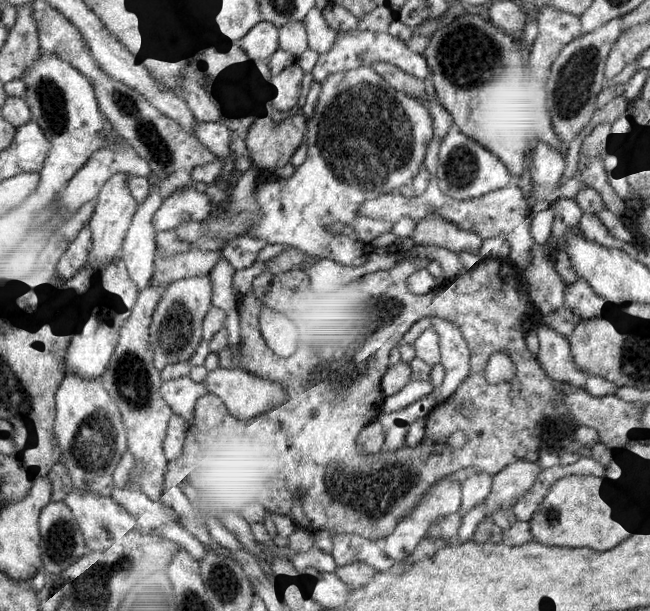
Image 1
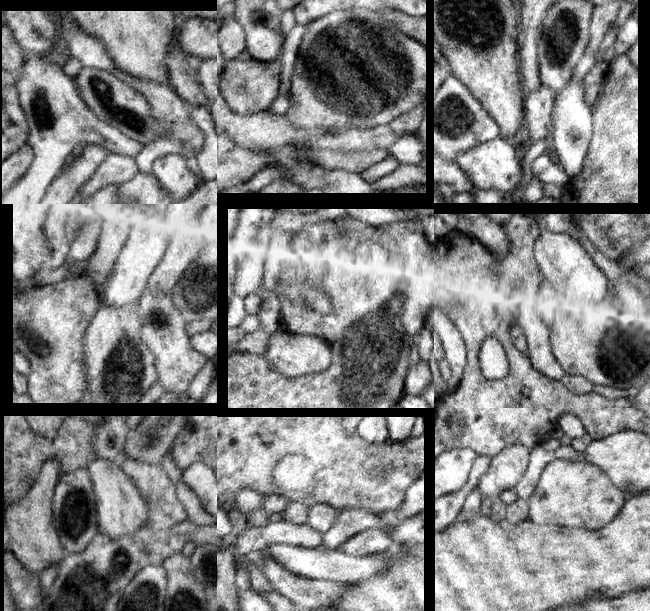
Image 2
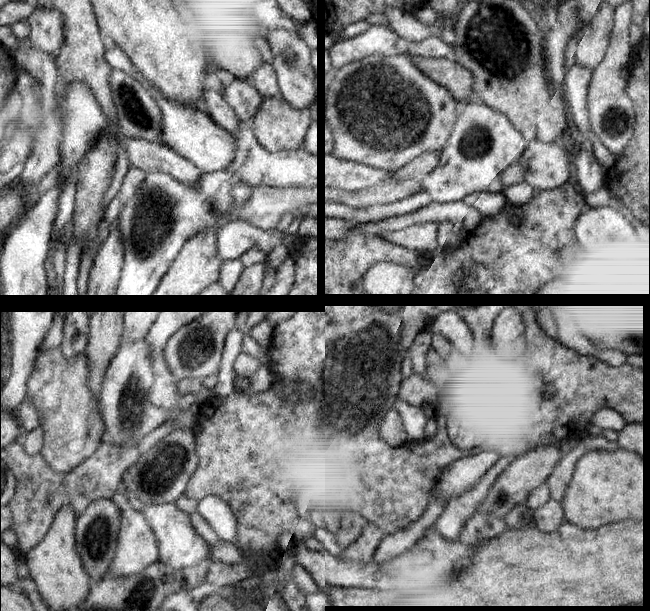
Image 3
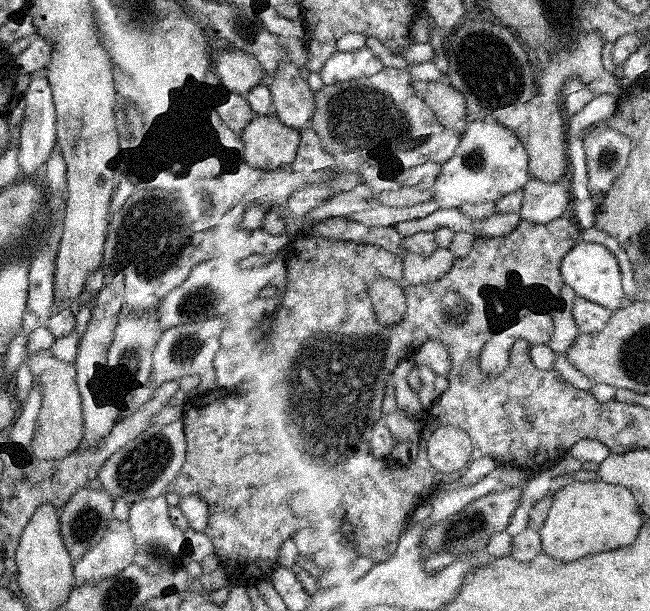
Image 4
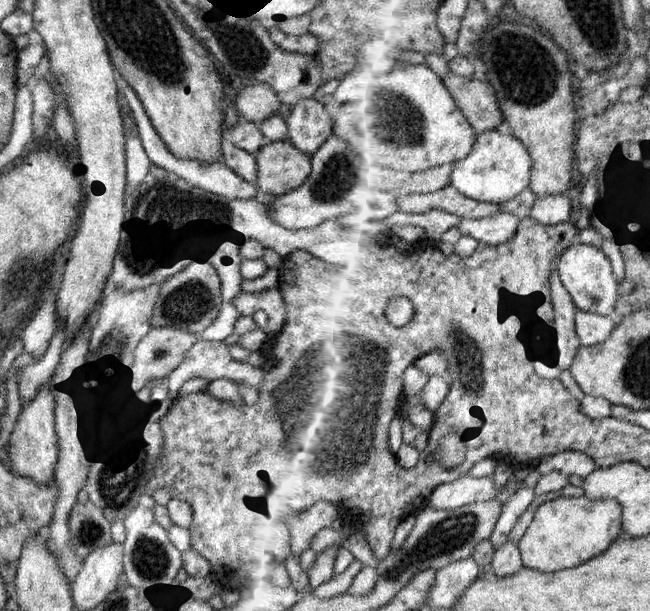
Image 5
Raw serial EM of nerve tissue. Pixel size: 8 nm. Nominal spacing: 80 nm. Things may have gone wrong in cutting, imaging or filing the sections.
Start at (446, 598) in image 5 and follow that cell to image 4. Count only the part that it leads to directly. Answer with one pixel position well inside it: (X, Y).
(404, 583)

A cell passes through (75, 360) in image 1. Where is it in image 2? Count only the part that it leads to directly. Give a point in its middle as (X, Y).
(140, 202)

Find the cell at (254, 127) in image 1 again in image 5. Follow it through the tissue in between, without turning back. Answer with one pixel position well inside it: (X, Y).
(281, 168)

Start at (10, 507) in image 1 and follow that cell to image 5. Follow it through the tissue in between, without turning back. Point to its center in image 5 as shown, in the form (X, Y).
(46, 603)

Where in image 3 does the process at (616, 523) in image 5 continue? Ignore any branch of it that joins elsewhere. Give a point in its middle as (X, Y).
(607, 487)

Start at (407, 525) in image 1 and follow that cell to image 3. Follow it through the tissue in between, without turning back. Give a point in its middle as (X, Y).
(461, 474)

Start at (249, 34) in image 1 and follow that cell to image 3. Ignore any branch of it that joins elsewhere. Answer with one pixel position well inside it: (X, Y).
(267, 15)

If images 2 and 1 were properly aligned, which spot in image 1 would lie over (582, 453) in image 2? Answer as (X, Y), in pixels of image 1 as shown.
(599, 470)

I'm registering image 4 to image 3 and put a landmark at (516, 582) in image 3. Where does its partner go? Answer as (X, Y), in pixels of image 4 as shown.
(488, 606)

